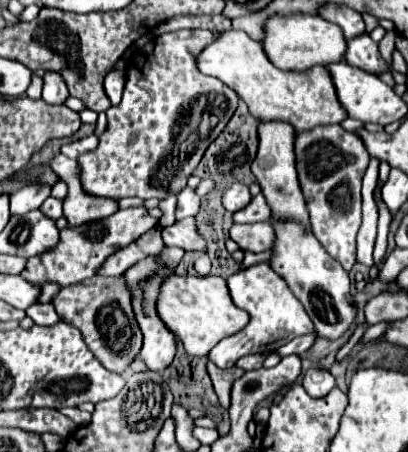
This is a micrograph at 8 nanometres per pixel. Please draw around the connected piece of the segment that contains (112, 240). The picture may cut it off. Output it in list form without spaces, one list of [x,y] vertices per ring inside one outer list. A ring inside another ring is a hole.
[[[143,206],[117,210],[113,216],[103,218],[101,222],[85,222],[85,226],[71,228],[67,224],[65,228],[59,230],[59,242],[53,250],[47,250],[45,254],[37,254],[37,258],[27,260],[23,276],[33,284],[45,284],[45,282],[57,282],[61,286],[77,284],[85,278],[91,278],[107,256],[111,256],[115,250],[131,244],[133,240],[137,240],[141,234],[145,234],[155,224],[157,224],[157,220],[151,218]]]

